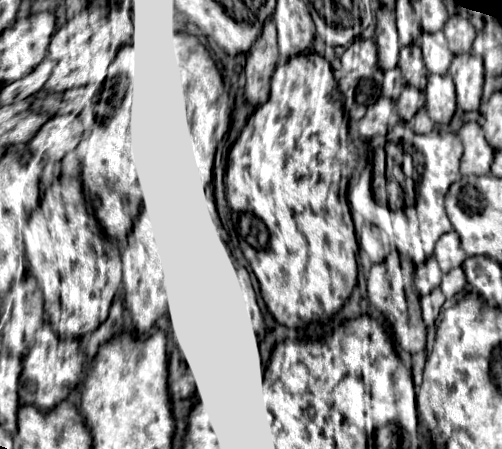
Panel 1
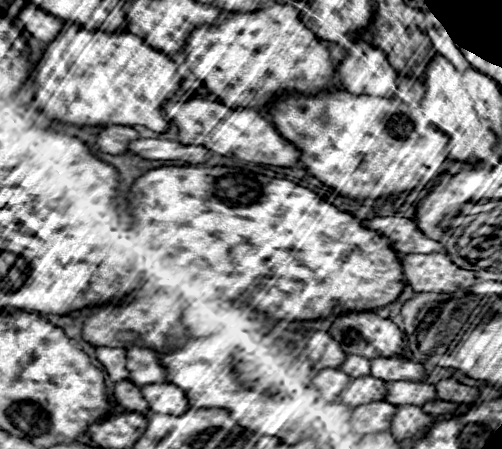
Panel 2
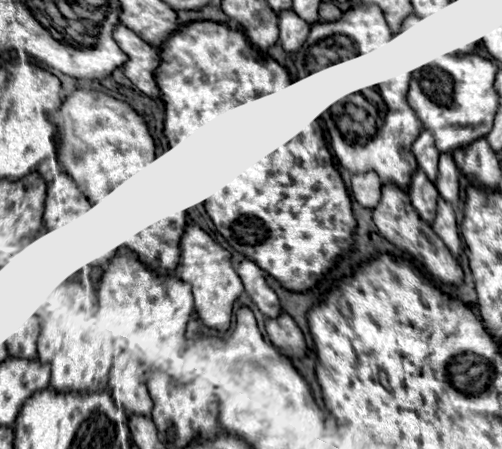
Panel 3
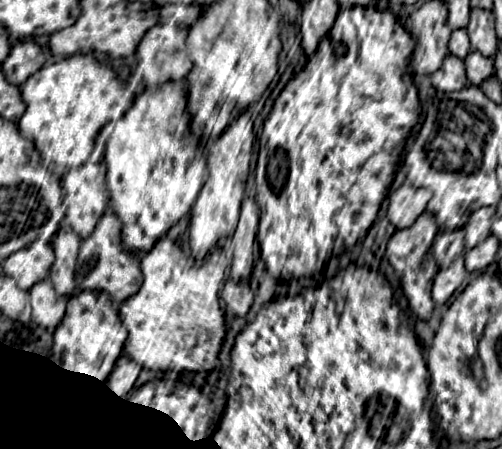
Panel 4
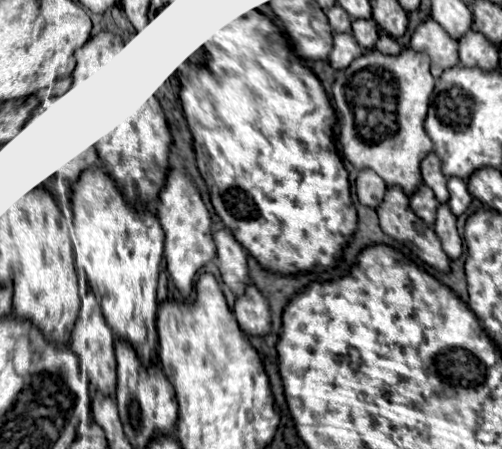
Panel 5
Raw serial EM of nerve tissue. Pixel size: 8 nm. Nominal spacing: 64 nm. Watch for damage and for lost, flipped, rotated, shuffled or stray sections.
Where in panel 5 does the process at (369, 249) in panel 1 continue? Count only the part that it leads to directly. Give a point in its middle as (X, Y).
(370, 187)

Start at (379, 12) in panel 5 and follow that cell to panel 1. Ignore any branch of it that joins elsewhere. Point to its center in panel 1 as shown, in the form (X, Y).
(441, 105)

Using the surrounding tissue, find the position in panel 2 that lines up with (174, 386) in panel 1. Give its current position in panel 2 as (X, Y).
(102, 128)

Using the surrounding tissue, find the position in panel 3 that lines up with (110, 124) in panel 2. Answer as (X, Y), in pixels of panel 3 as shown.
(286, 367)

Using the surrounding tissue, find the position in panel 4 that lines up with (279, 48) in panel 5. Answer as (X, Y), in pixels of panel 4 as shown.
(403, 51)

